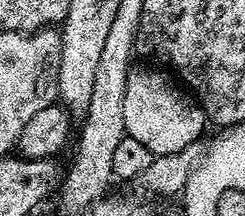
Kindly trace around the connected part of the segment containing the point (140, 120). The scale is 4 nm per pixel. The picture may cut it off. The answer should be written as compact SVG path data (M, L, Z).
M144 71L141 75L129 73L126 77L126 97L122 101L122 121L125 132L130 133L131 138L140 139L142 145L150 149L153 157L178 153L182 149L193 146L197 142L196 138L203 133L204 127L206 128L206 120L199 102L191 94L188 95L183 95L160 71Z

